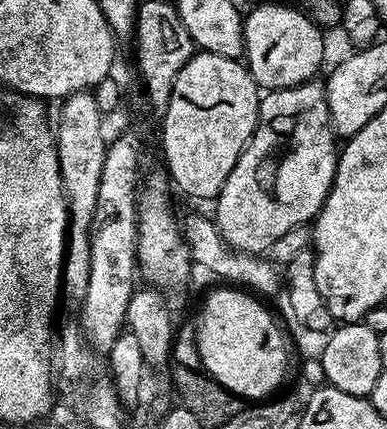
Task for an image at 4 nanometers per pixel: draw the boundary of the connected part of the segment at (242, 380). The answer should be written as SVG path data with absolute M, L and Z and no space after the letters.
M223 285L220 291L213 292L204 301L203 312L199 315L199 336L195 339L199 359L203 362L202 370L247 401L263 401L274 396L291 363L291 347L287 344L286 333L258 301L246 290Z

